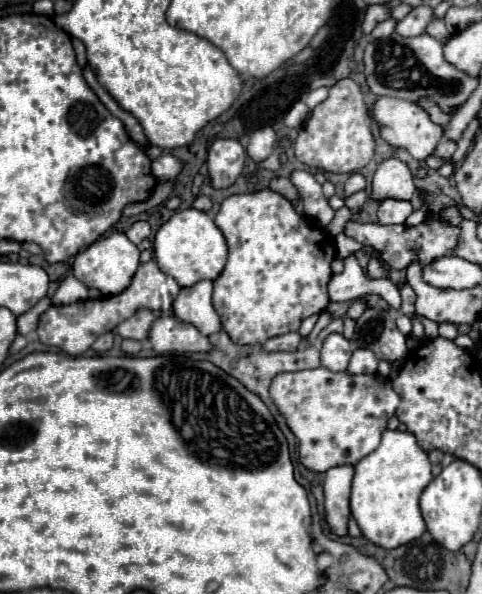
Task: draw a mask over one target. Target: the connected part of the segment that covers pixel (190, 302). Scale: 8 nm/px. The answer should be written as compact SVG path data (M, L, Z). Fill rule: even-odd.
M200 281L192 287L180 289L174 299L174 315L180 321L194 325L202 335L216 335L222 325L212 307L212 281Z

